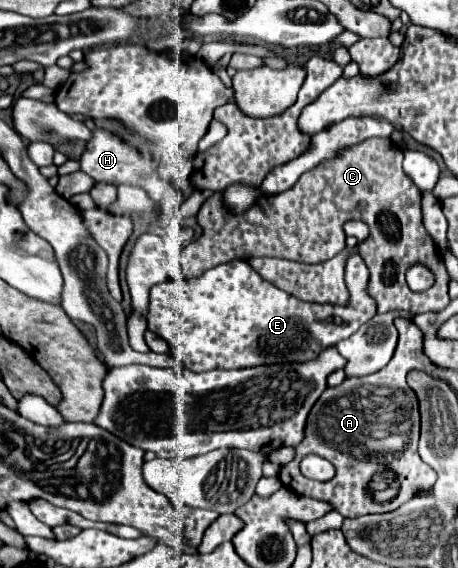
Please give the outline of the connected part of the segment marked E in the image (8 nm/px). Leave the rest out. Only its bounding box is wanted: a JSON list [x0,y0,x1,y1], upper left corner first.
[148,252,376,372]

